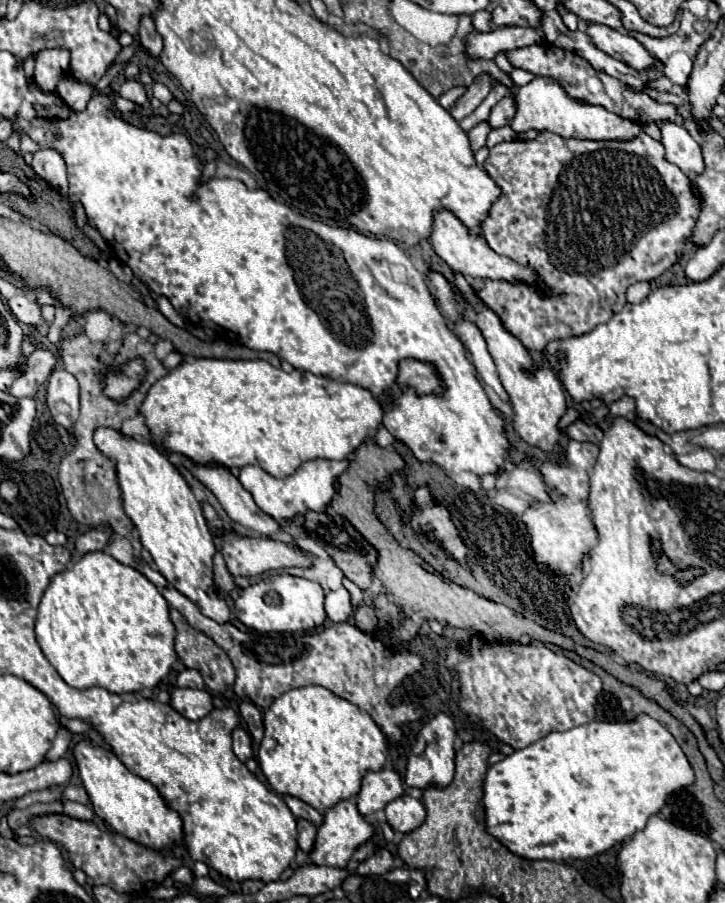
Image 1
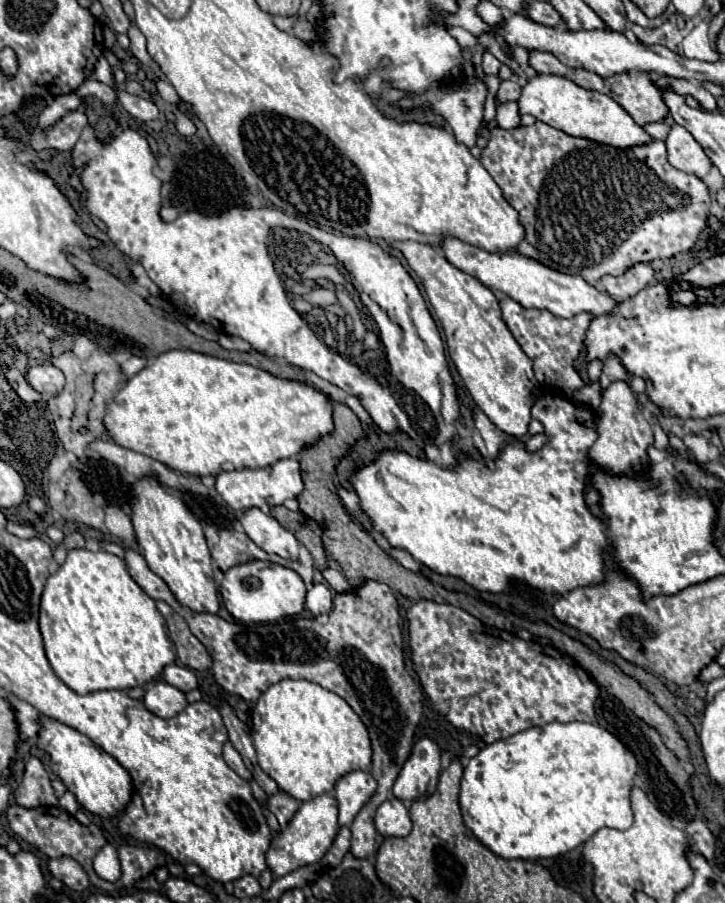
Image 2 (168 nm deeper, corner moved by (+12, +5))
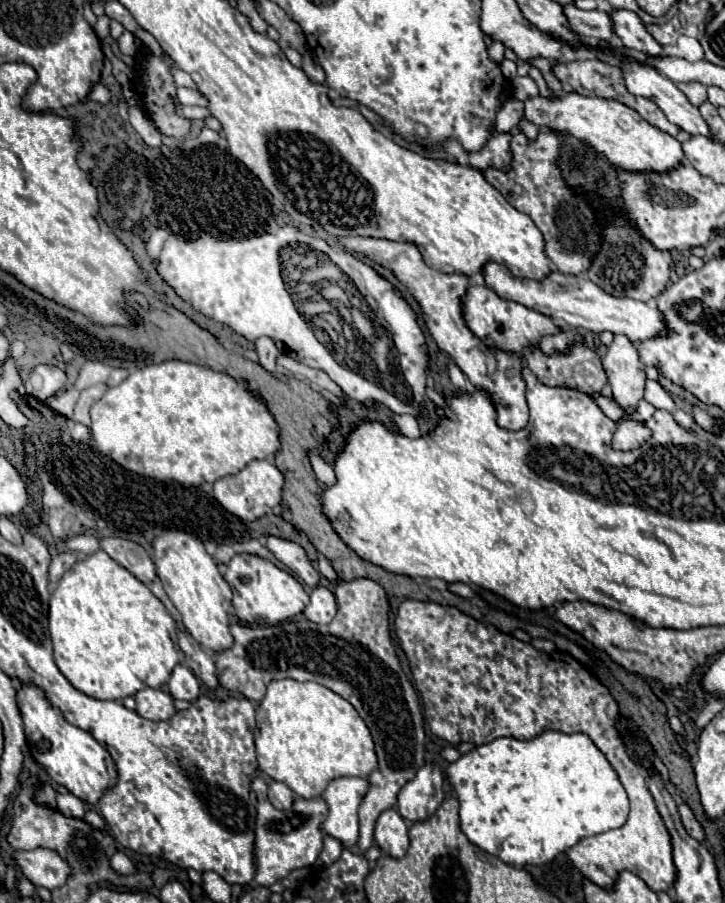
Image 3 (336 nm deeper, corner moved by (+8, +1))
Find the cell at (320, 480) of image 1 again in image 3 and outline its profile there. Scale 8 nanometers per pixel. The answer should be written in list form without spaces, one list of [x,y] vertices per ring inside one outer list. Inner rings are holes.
[[[251,461],[247,467],[243,467],[243,471],[217,479],[213,483],[213,497],[235,517],[243,521],[255,521],[281,503],[281,489],[283,475],[271,461]]]

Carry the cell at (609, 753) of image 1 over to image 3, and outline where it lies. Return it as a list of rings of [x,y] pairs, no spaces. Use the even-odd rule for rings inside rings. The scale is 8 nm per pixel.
[[[547,731],[531,741],[499,737],[449,763],[445,775],[459,801],[461,831],[479,849],[511,865],[549,863],[555,855],[573,847],[579,839],[621,827],[629,813],[629,799],[617,779],[617,773],[605,755],[583,733],[565,735],[559,731]]]

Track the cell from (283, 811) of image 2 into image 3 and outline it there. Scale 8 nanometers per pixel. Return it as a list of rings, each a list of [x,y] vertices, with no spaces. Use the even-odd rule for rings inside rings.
[[[269,779],[267,787],[269,787],[269,793],[267,795],[269,795],[269,801],[271,801],[273,807],[277,807],[277,809],[289,809],[291,807],[293,793],[291,793],[291,789],[285,783],[279,783],[279,781]]]

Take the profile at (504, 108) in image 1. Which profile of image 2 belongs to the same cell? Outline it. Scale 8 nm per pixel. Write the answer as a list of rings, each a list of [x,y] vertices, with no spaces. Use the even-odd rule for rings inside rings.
[[[501,81],[499,91],[495,95],[495,105],[503,105],[503,103],[509,103],[509,101],[517,101],[519,99],[519,93],[521,93],[521,85],[517,85],[513,81]]]

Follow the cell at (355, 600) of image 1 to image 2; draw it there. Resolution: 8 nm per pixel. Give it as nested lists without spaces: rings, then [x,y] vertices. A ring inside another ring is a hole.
[[[333,567],[325,569],[325,571],[323,571],[323,577],[327,579],[327,583],[331,585],[331,589],[333,589],[335,593],[347,593],[347,591],[353,589],[353,587],[349,585],[349,581],[347,581],[337,569],[333,569]]]

